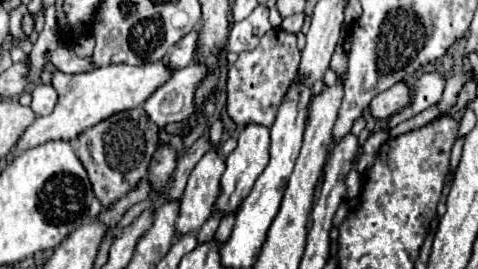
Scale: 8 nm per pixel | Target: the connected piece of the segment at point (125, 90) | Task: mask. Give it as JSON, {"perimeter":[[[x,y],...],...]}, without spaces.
{"perimeter":[[[166,60],[146,62],[142,66],[110,64],[74,76],[66,76],[64,72],[54,68],[54,88],[60,96],[58,104],[52,114],[36,118],[36,122],[30,128],[26,128],[26,132],[20,136],[18,148],[28,150],[50,140],[74,140],[80,132],[110,118],[112,114],[118,114],[122,110],[132,110],[144,104],[166,80],[170,80],[174,72],[176,68]]]}

